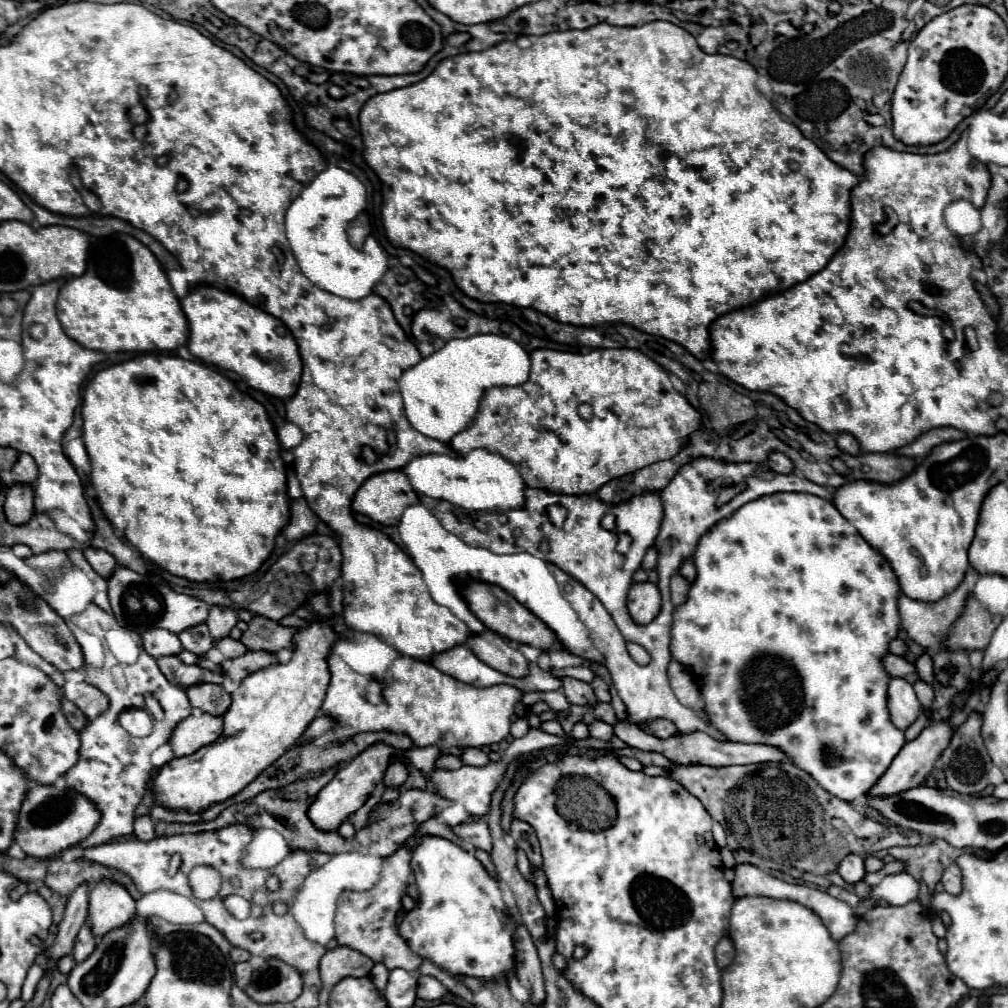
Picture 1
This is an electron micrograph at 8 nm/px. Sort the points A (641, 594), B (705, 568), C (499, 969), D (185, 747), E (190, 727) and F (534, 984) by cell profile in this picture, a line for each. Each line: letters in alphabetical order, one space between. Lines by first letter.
A
B
C
D E
F

